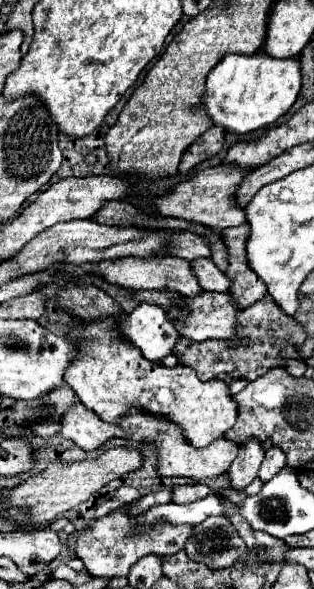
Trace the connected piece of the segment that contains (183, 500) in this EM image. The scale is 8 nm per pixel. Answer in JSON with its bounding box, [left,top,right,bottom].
[173,484,211,504]

